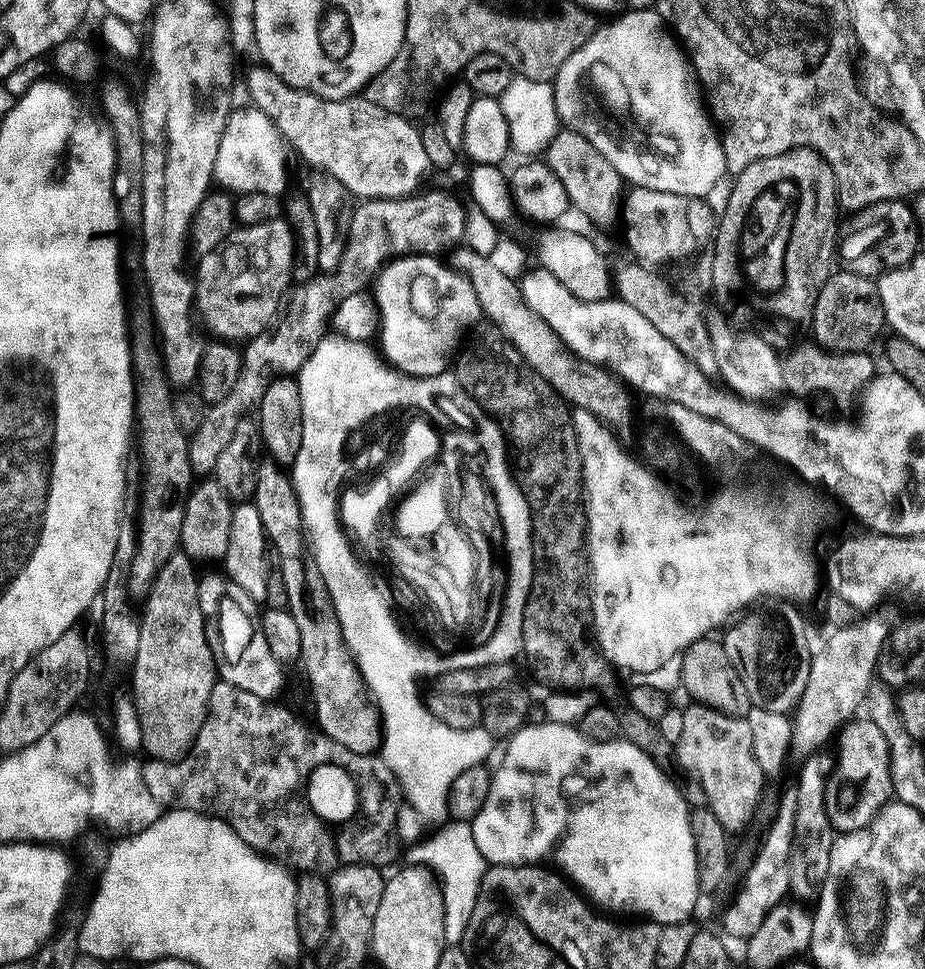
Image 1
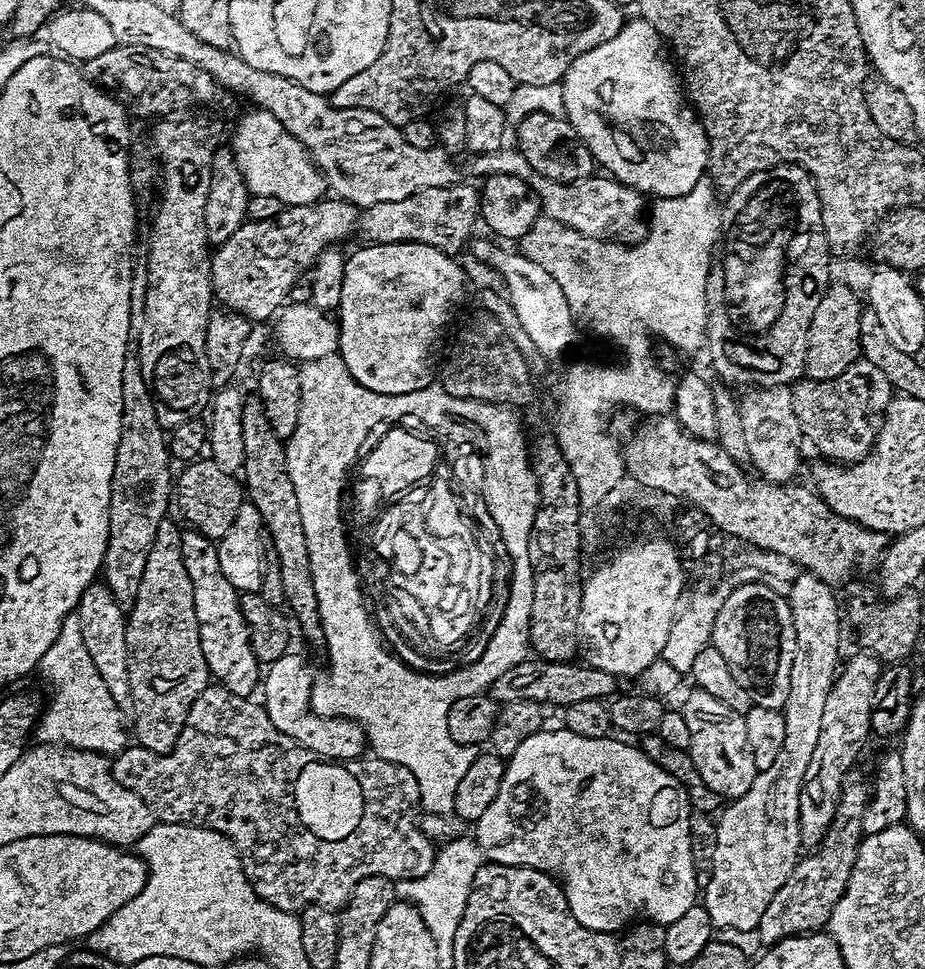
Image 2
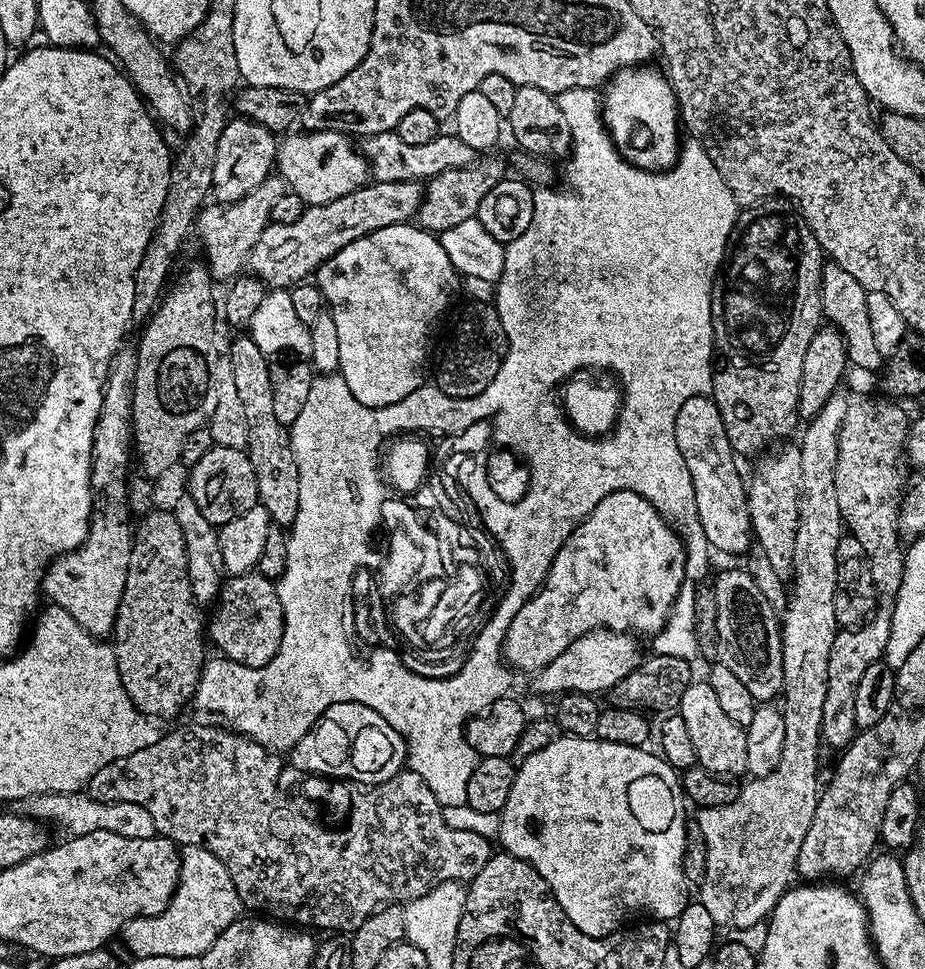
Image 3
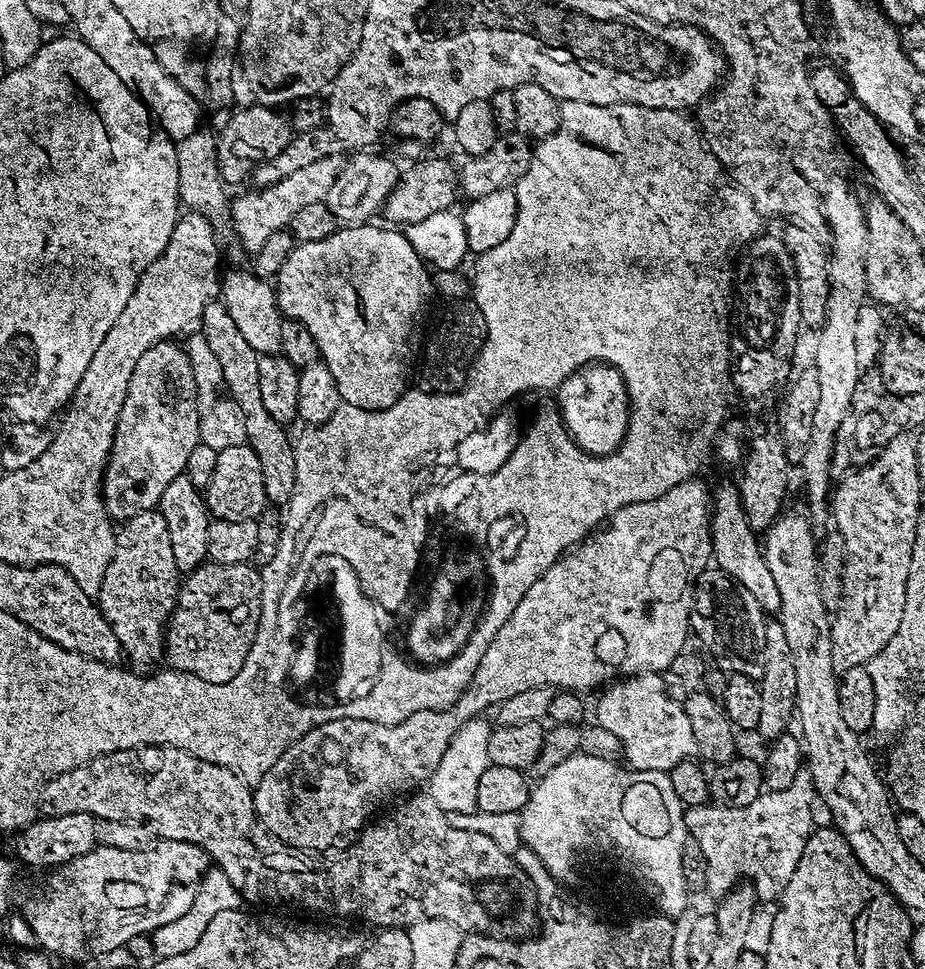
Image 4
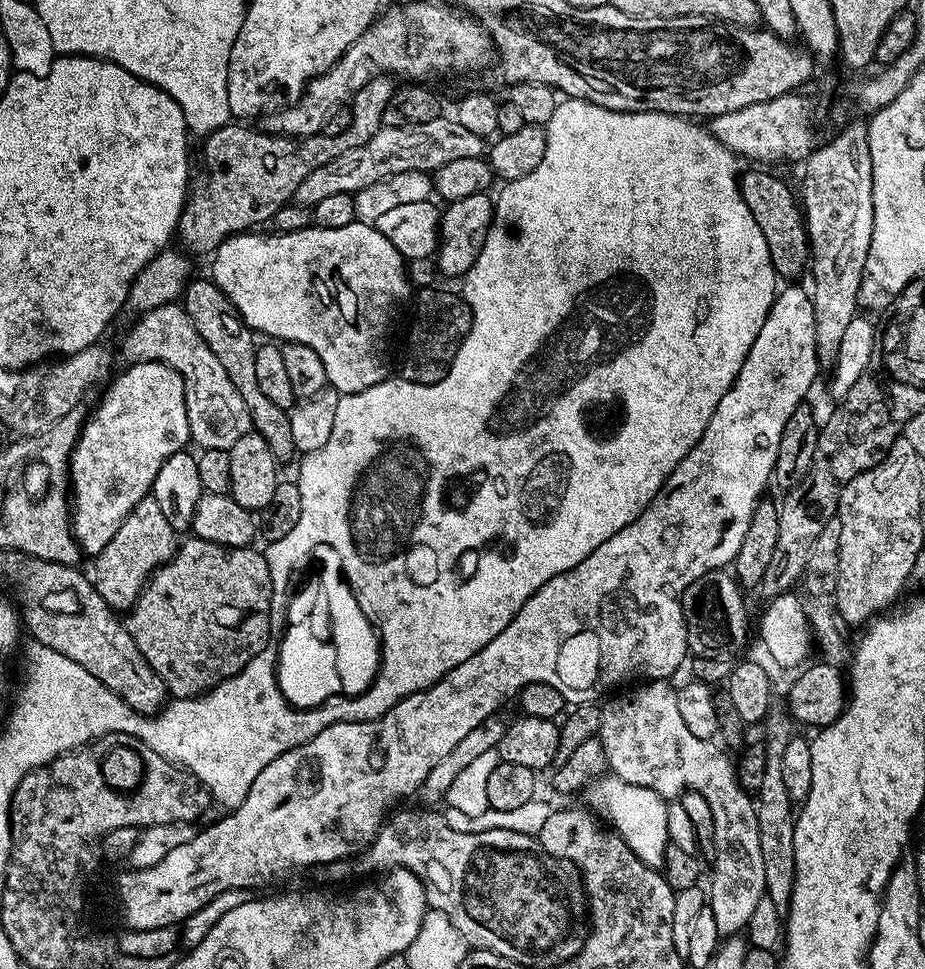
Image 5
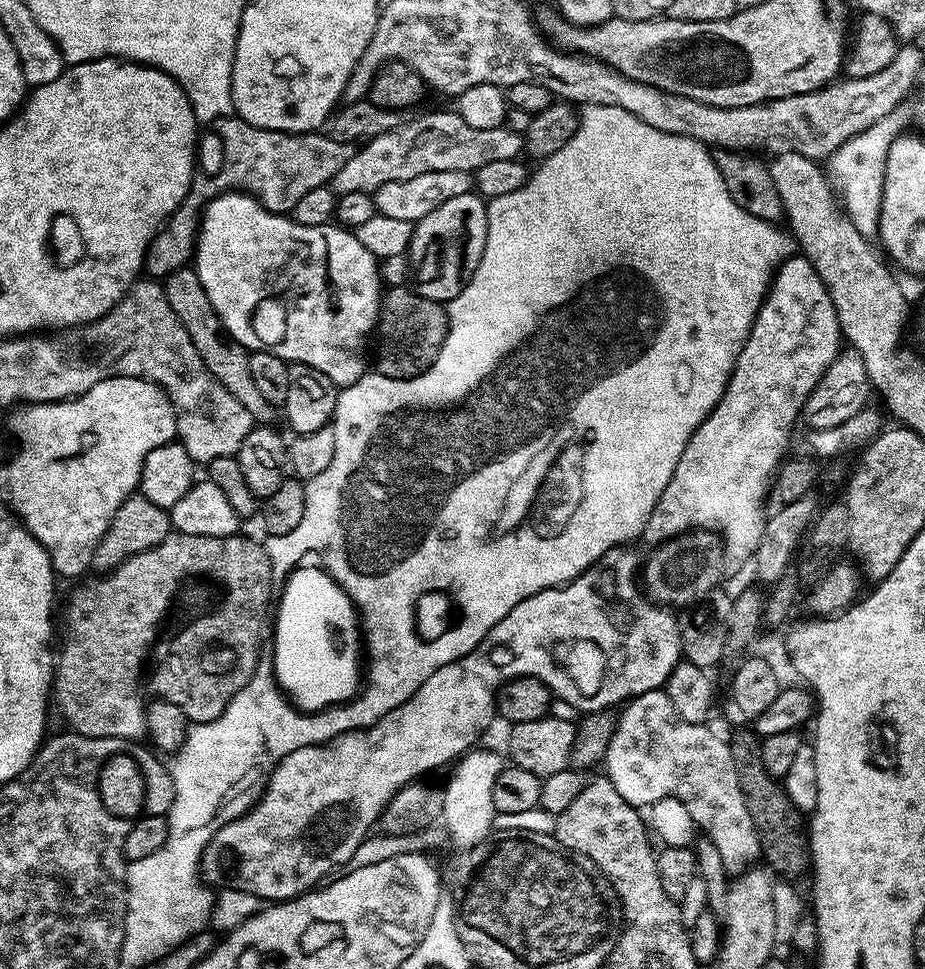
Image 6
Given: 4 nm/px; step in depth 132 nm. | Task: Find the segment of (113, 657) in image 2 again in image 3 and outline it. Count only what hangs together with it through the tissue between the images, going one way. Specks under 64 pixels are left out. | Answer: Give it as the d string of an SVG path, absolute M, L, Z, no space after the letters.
M121 347L112 359L102 410L92 439L92 519L88 522L88 537L74 551L56 557L42 581L43 595L49 596L47 599L51 603L66 609L82 630L97 638L113 635L132 553L134 524L128 521L128 452L130 456L132 380L135 376L136 349Z

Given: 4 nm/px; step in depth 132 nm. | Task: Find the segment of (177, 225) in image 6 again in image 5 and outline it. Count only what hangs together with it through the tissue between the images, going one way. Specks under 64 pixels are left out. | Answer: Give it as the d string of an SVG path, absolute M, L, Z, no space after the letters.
M380 74L370 82L366 82L366 86L362 86L362 90L358 90L352 97L350 101L352 117L346 130L337 136L317 134L286 142L285 137L274 136L263 130L251 132L250 129L243 128L240 125L243 123L240 122L229 122L224 127L209 132L203 141L203 144L205 143L204 168L208 171L208 181L205 182L204 189L197 196L195 193L185 203L180 215L178 240L180 236L181 242L185 244L183 247L189 253L208 252L207 254L212 254L229 236L247 233L251 229L248 228L251 224L267 225L272 216L278 214L281 206L289 203L295 197L298 186L302 186L302 178L306 178L306 174L314 174L314 170L318 170L318 166L326 166L326 162L338 158L338 154L346 154L346 150L350 150L354 146L362 146L366 142L370 142L370 138L374 138L374 134L382 126L382 114L394 91L392 82L394 82L393 77L388 74Z

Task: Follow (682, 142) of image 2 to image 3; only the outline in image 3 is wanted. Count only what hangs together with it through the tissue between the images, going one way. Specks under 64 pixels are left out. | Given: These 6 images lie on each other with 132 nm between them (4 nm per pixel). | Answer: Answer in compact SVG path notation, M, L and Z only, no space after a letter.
M652 66L621 68L602 88L604 126L620 155L647 172L662 172L680 157L682 121L676 91L667 75Z

